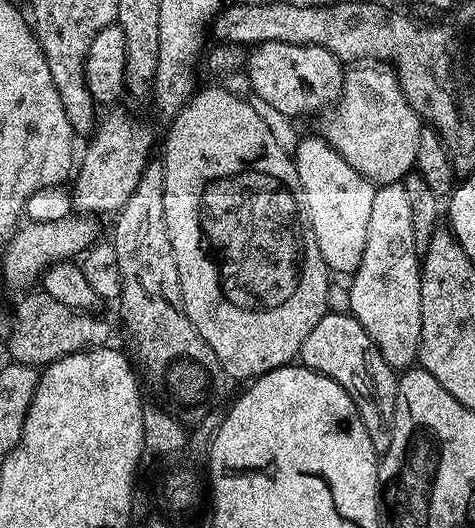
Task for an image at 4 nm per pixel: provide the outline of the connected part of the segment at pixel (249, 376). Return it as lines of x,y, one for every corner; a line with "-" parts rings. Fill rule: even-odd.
202,88
192,96
191,100
185,102
185,104
180,107
178,113
176,113
174,117
170,118
168,125
171,126
168,127
167,138
163,141
163,158
161,158
161,164
163,166
165,227
167,228
167,234
169,235
169,243
173,247
173,259
177,259
177,275
179,276
179,282
181,283
181,299
183,300
181,308
183,312
186,313
187,318
189,318
193,323
193,327
199,330
199,334
203,340
203,345
206,346
206,348
211,348
212,355
219,360
219,362
217,362
218,368
222,370
228,378
236,377
237,380
243,381
242,383
247,383
254,378
265,375
269,371
273,371
277,367
290,365
296,360
296,358
298,358
299,352
301,351
301,343
305,343
305,339
308,337
309,331
313,331
313,327
317,327
317,323
321,323
321,319
329,311
327,296
329,295
330,287
333,284
333,277
328,270
325,259
321,255
321,251
317,247
317,239
311,233
305,220
304,210
301,208
300,202
297,200
296,194
300,192
299,176
295,170
295,163
292,154
281,151
281,146
273,140
273,135
269,135
269,127
265,127
265,122
262,121
261,115
257,115
257,111
253,111
250,100
248,100
246,96
244,98
238,97
237,94
230,93
227,89
201,89

